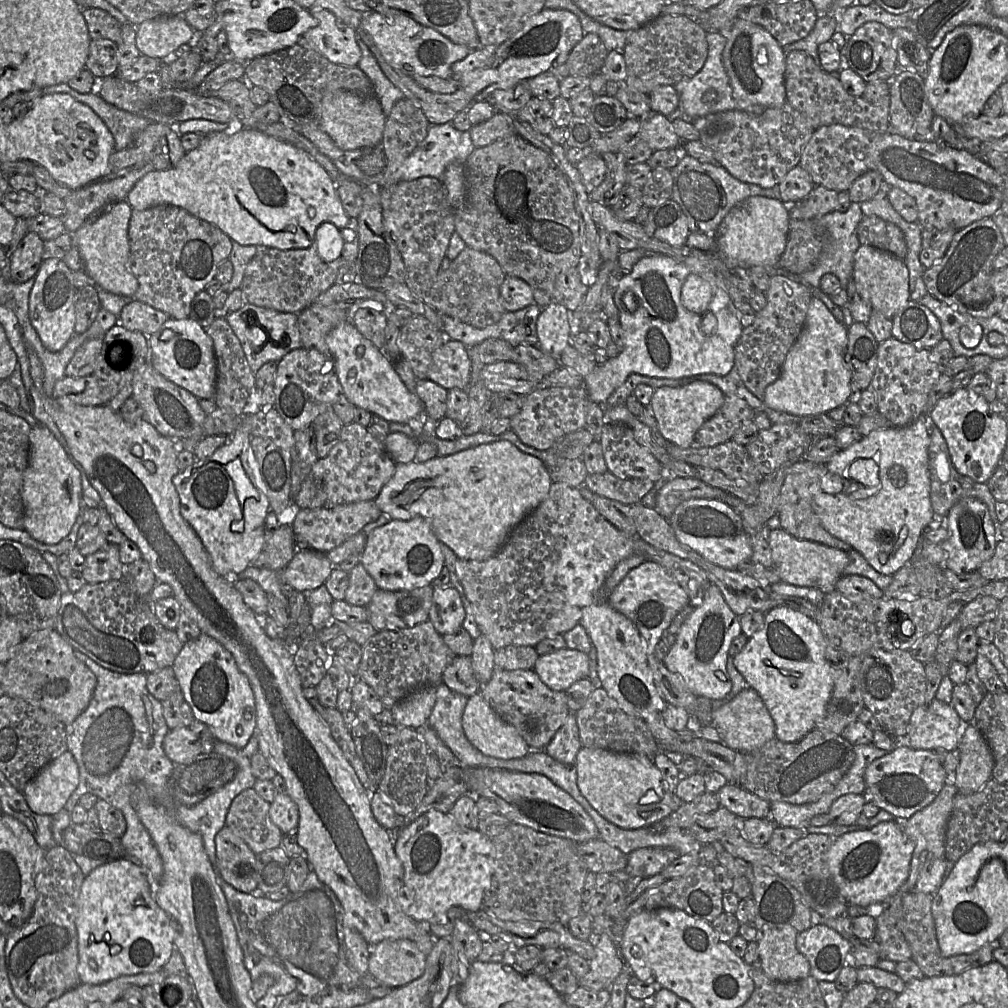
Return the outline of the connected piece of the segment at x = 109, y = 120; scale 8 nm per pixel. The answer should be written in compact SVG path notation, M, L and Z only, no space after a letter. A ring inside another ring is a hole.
M61 83L43 88L42 96L52 93L67 93L79 102L89 106L110 130L115 141L115 151L132 146L136 135L140 131L145 129L150 123L156 123L118 109L105 102L96 91L79 93L67 83Z

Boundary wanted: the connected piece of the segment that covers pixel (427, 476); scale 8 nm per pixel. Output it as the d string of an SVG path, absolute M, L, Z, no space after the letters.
M496 441L469 448L426 462L397 464L391 479L374 499L382 514L392 519L423 517L429 521L436 538L462 560L486 560L496 554L511 531L546 498L552 484L541 459L521 452L509 441Z

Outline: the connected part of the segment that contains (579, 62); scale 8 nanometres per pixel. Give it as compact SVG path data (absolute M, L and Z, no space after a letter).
M586 33L578 42L566 61L572 76L593 76L601 72L608 50L600 37L594 33Z

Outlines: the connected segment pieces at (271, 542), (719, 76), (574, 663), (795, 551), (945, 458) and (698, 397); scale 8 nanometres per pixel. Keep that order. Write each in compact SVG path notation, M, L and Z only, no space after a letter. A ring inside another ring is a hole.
M282 525L270 533L263 550L268 555L267 568L282 572L297 551L292 526Z
M709 32L706 34L708 43L708 56L703 68L689 80L682 80L674 85L679 95L679 106L674 117L681 117L687 122L707 116L709 114L728 111L741 110L749 114L760 115L765 107L737 99L730 85L729 77L722 61L722 52L726 45L726 34Z
M566 647L540 655L533 670L551 690L565 691L576 681L588 678L589 656Z
M781 527L770 530L767 542L771 548L774 570L781 581L796 586L816 588L823 593L835 590L837 581L842 577L842 572L849 563L846 551L796 538Z
M927 421L927 430L930 436L930 445L928 449L928 467L930 478L930 500L936 517L947 517L951 507L964 498L975 498L983 502L987 508L991 520L994 523L996 543L1003 538L1000 535L1000 522L997 519L995 504L996 500L991 494L987 483L979 483L971 478L957 472L948 451L947 443L938 427Z
M693 381L680 387L662 386L654 391L650 407L658 423L661 435L681 448L692 445L696 432L723 405L725 395L707 381Z

